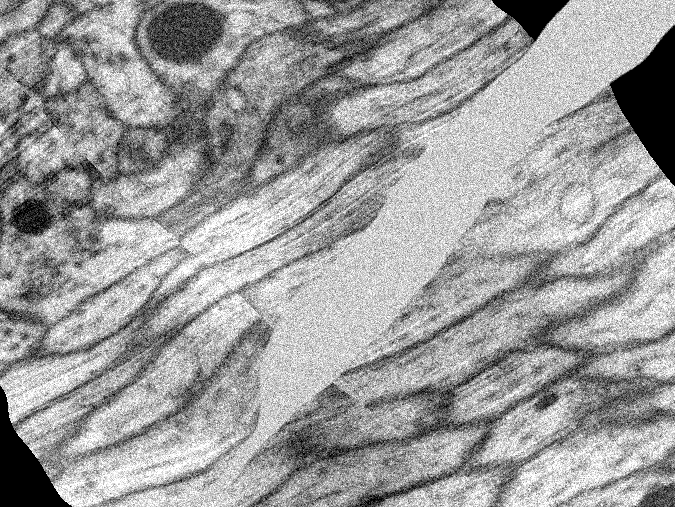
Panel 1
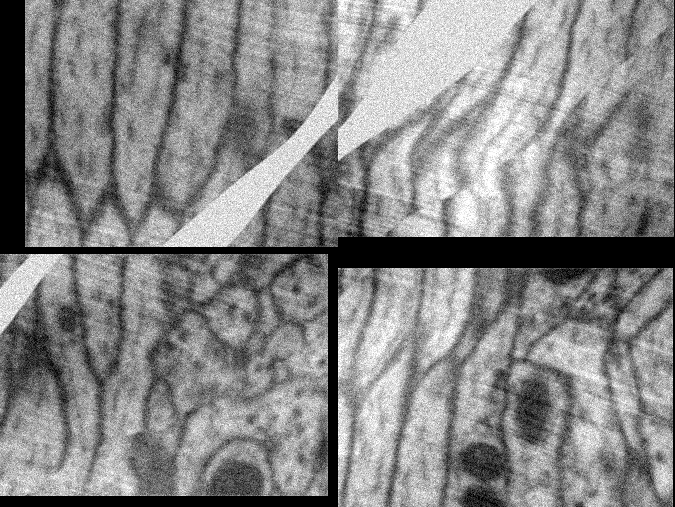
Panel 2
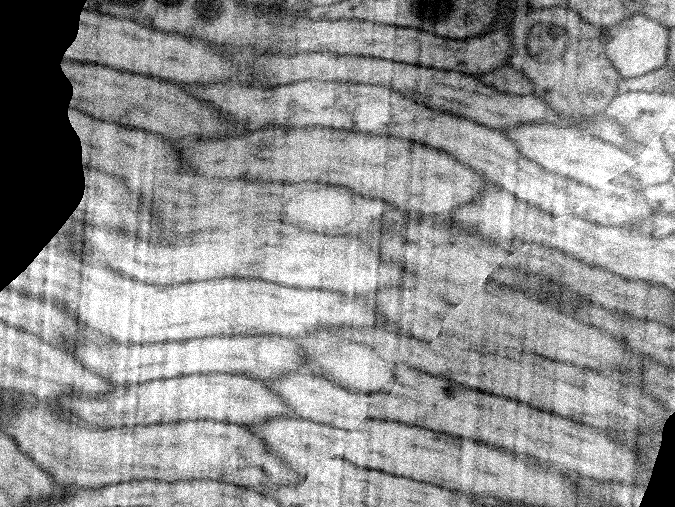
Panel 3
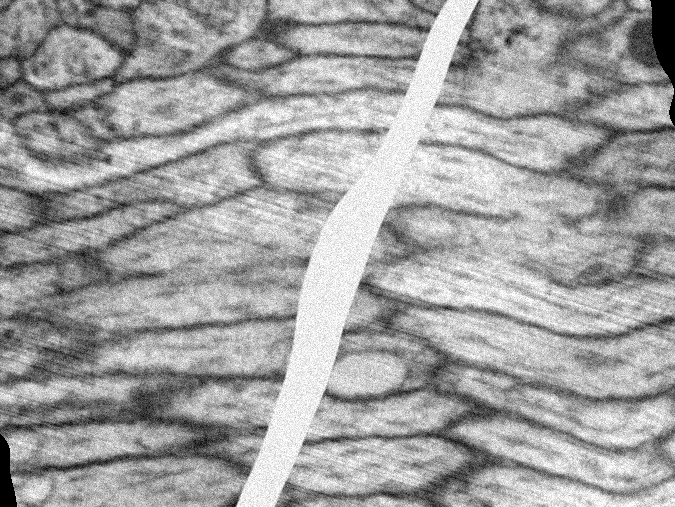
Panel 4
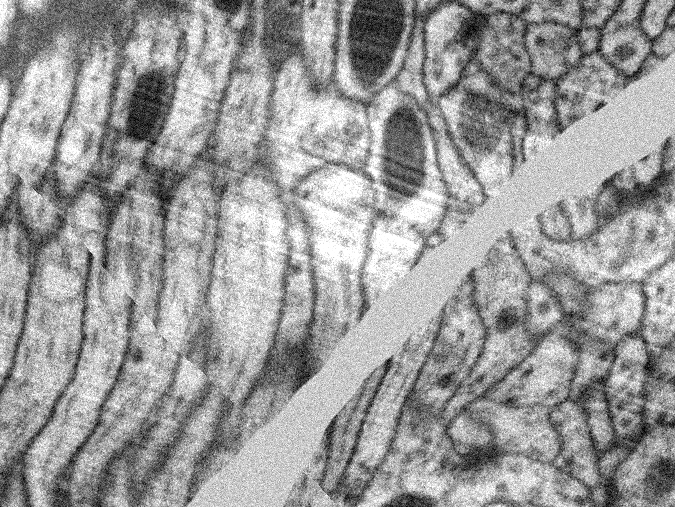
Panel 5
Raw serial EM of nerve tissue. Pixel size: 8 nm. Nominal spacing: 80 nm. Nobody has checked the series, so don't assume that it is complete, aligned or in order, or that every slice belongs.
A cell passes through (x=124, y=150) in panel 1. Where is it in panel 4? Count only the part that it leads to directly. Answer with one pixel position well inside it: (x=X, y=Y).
(x=258, y=53)

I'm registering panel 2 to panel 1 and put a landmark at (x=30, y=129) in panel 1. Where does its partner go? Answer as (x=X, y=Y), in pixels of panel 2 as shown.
(x=290, y=326)

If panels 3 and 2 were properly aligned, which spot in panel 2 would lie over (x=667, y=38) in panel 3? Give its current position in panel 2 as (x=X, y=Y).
(x=251, y=288)

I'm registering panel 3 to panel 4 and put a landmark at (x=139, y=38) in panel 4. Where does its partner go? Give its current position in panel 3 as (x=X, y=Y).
(x=599, y=93)

